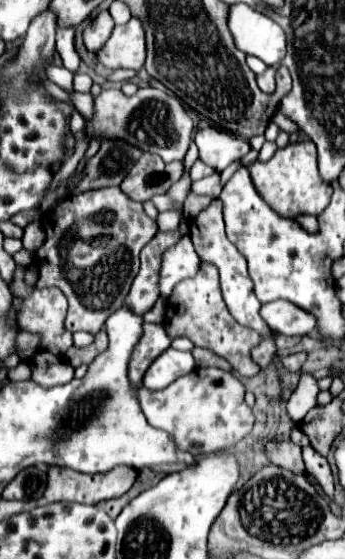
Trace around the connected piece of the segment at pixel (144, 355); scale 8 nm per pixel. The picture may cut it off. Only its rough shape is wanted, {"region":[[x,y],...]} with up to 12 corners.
{"region":[[145,323],[129,361],[129,379],[143,375],[171,345],[163,325]]}

